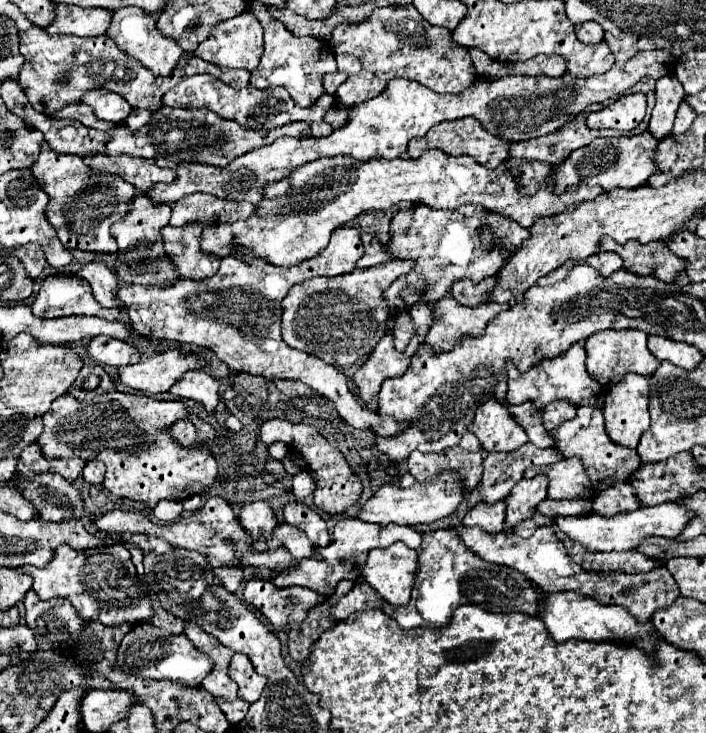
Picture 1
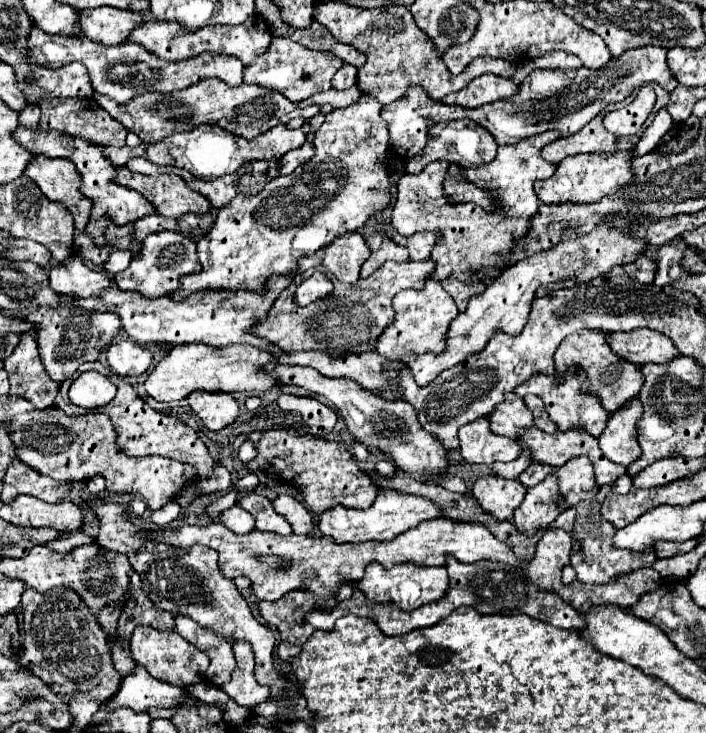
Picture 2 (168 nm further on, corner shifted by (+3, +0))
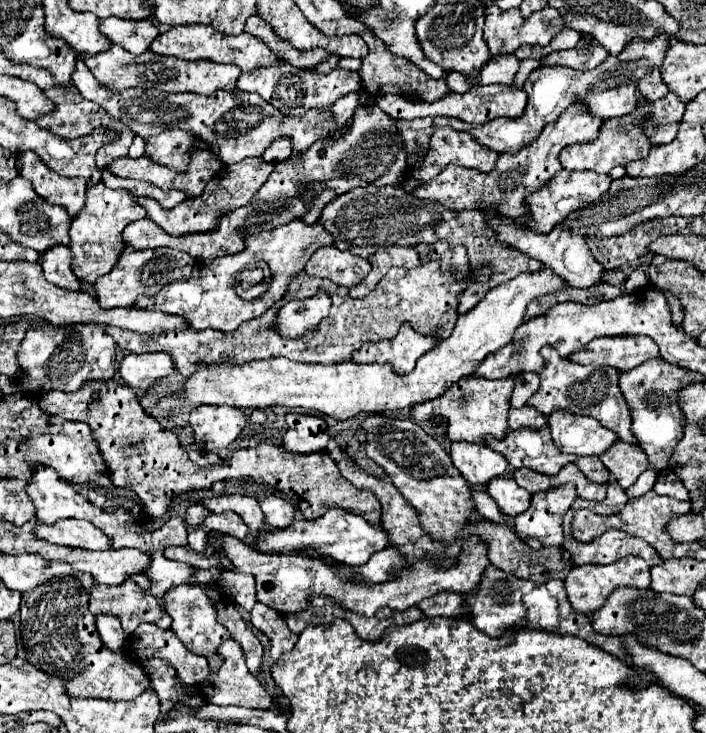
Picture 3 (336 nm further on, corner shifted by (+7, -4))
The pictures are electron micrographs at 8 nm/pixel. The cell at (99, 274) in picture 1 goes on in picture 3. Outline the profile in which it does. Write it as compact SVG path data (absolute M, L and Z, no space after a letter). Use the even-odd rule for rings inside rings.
M52 245L52 249L48 249L48 253L42 255L42 269L44 269L46 281L62 289L78 291L80 281L74 277L70 263L72 263L70 249L64 245Z

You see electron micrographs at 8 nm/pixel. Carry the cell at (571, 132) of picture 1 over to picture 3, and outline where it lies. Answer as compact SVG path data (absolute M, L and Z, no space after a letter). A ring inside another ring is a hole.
M644 101L642 105L638 105L632 115L606 119L602 129L600 129L600 137L594 143L566 147L560 153L560 161L562 161L564 169L592 169L596 173L610 173L610 169L616 167L616 165L626 165L630 161L644 159L650 151L650 143L648 143L648 135L640 128L644 121L644 114L648 115L650 113L650 105L652 103Z

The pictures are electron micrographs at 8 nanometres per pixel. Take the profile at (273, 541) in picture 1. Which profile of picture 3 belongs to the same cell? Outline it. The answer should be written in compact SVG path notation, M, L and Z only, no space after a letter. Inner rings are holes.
M220 495L220 497L212 497L212 499L204 499L202 505L206 509L210 509L212 513L222 513L222 511L238 513L242 517L242 521L250 527L252 533L258 533L258 531L266 529L264 513L260 509L258 501L252 499L252 497L246 497L246 495Z

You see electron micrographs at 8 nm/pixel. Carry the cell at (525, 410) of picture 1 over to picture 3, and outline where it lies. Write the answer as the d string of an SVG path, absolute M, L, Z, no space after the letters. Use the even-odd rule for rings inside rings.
M474 375L462 377L456 385L452 385L442 397L434 401L426 401L424 405L414 405L410 415L416 421L432 421L440 417L446 423L446 435L450 441L468 441L468 443L484 443L486 435L502 439L506 435L506 421L510 409L510 395L514 389L514 379L478 379Z

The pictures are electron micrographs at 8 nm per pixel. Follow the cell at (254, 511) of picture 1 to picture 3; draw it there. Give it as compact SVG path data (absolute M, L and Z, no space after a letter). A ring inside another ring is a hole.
M226 511L226 513L220 513L220 515L214 515L210 513L206 519L204 519L204 527L208 531L222 531L222 533L228 533L236 539L244 539L248 535L248 527L244 525L244 521L232 513L232 511Z

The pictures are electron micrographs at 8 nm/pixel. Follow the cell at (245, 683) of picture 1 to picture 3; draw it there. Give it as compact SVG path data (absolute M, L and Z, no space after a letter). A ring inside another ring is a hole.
M228 639L226 643L222 643L218 649L218 655L224 659L222 667L218 669L218 673L208 675L208 679L200 685L200 691L206 697L206 701L216 703L216 705L238 705L238 707L254 707L254 709L272 707L272 695L248 671L246 661L244 661L244 653L234 639Z

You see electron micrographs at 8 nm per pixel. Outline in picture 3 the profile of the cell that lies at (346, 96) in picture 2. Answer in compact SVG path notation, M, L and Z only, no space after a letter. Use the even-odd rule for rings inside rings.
M78 57L76 71L72 73L72 83L78 87L80 95L88 101L98 103L108 111L112 119L122 121L128 125L136 135L140 137L154 137L160 131L166 129L184 129L194 131L196 137L212 145L222 161L226 165L238 163L246 157L262 157L264 149L276 141L276 137L292 137L292 147L296 151L308 149L314 141L324 139L324 133L332 133L332 129L340 129L340 125L346 125L352 119L352 113L358 105L358 93L350 93L348 97L342 97L334 103L334 115L332 113L320 113L320 111L308 111L304 117L286 117L282 115L274 105L262 101L256 93L244 93L244 91L216 91L212 97L194 95L194 93L162 93L154 95L152 91L140 89L124 89L112 93L112 89L104 89L92 75L92 71L84 65L84 59Z

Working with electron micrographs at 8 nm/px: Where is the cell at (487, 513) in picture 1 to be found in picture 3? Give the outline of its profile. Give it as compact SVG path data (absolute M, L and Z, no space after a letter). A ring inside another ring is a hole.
M496 477L488 483L488 495L498 503L506 517L516 517L524 513L530 505L532 495L516 485L512 477Z

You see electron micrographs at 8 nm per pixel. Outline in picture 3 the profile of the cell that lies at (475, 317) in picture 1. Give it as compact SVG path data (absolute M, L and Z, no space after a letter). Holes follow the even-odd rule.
M404 325L394 339L378 341L362 345L356 353L352 353L352 361L356 363L388 363L394 373L410 373L424 353L436 345L434 337L418 335L410 325Z

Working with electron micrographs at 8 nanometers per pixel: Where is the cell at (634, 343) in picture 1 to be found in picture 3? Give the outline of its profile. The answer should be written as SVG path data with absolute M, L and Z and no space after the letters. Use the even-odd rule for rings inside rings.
M544 347L544 373L540 373L540 389L536 395L528 399L526 405L532 405L544 413L544 417L552 415L556 409L574 413L574 415L588 415L598 419L606 429L614 431L622 441L630 445L638 445L636 437L630 431L630 409L626 405L626 399L618 387L618 371L612 367L584 367L578 363L572 363L570 359L564 359L556 353L556 349Z

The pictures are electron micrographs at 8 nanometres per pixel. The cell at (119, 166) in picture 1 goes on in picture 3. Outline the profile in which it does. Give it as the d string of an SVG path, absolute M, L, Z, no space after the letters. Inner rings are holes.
M244 159L236 165L226 165L226 169L222 169L220 173L216 173L216 177L212 177L212 181L206 185L204 193L198 199L188 199L170 211L162 209L154 199L148 197L138 197L136 201L148 211L148 217L172 237L182 237L184 233L208 233L208 229L216 229L216 221L220 221L220 217L234 211L236 207L246 205L270 177L272 169L274 165L266 163L264 159Z

